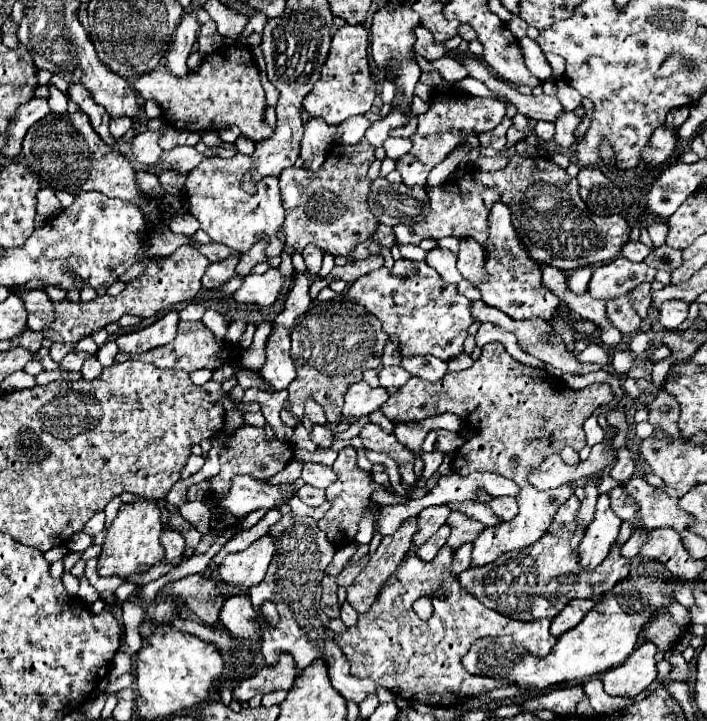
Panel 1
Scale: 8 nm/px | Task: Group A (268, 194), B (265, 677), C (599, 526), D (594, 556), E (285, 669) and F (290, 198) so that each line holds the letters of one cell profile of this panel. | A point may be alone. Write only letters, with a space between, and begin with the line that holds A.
A
B E
C D
F

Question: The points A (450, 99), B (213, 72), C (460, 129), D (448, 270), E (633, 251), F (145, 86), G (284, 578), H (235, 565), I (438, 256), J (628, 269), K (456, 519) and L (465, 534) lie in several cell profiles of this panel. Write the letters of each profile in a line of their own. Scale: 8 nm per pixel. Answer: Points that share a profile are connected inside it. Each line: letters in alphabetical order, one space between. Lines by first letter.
A C
B F
D I
E
G
H
J
K L

